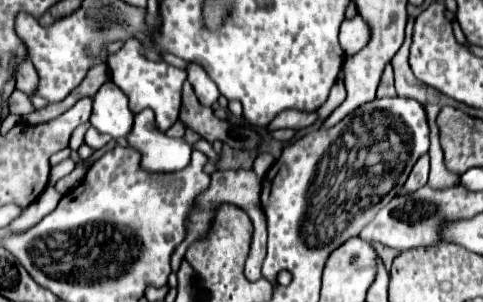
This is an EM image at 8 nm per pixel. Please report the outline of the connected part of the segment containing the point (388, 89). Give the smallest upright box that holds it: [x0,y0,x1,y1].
[378,65,396,97]

